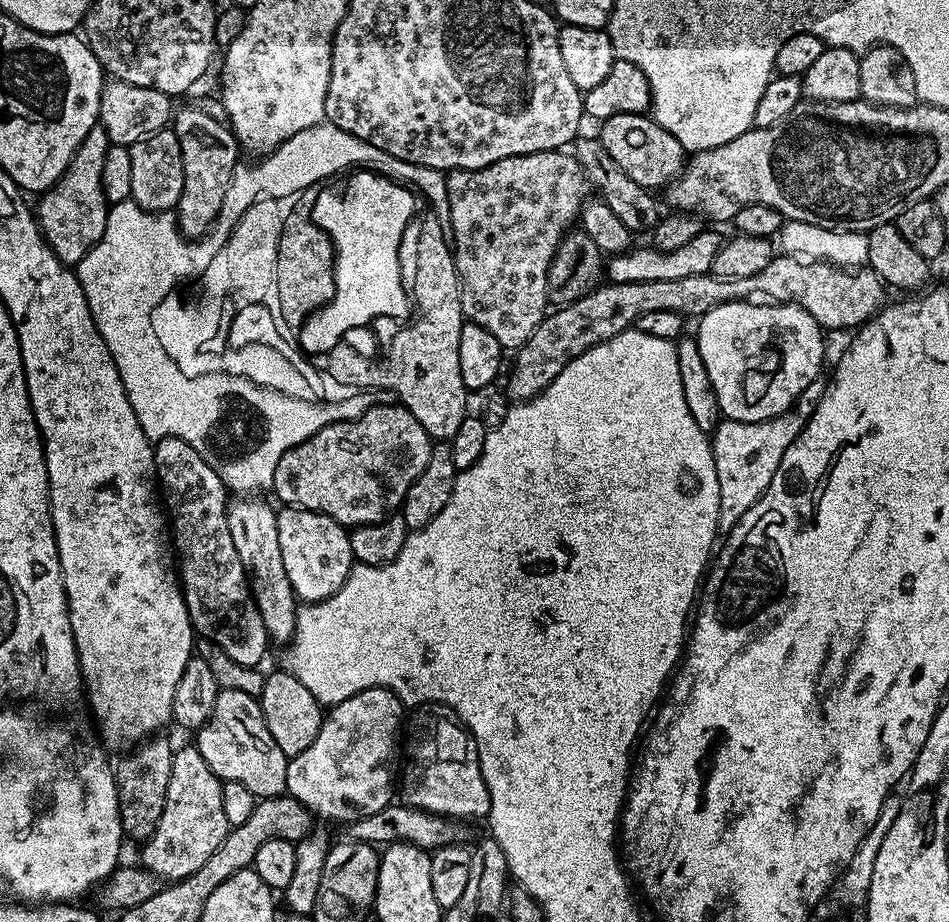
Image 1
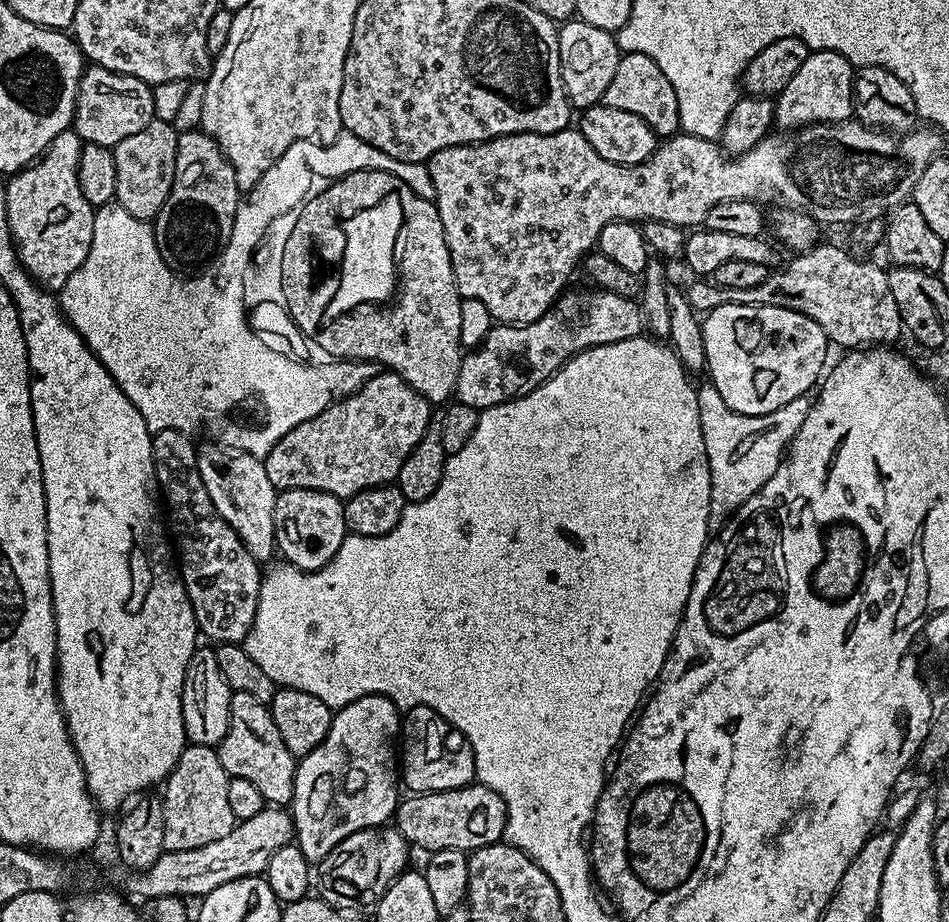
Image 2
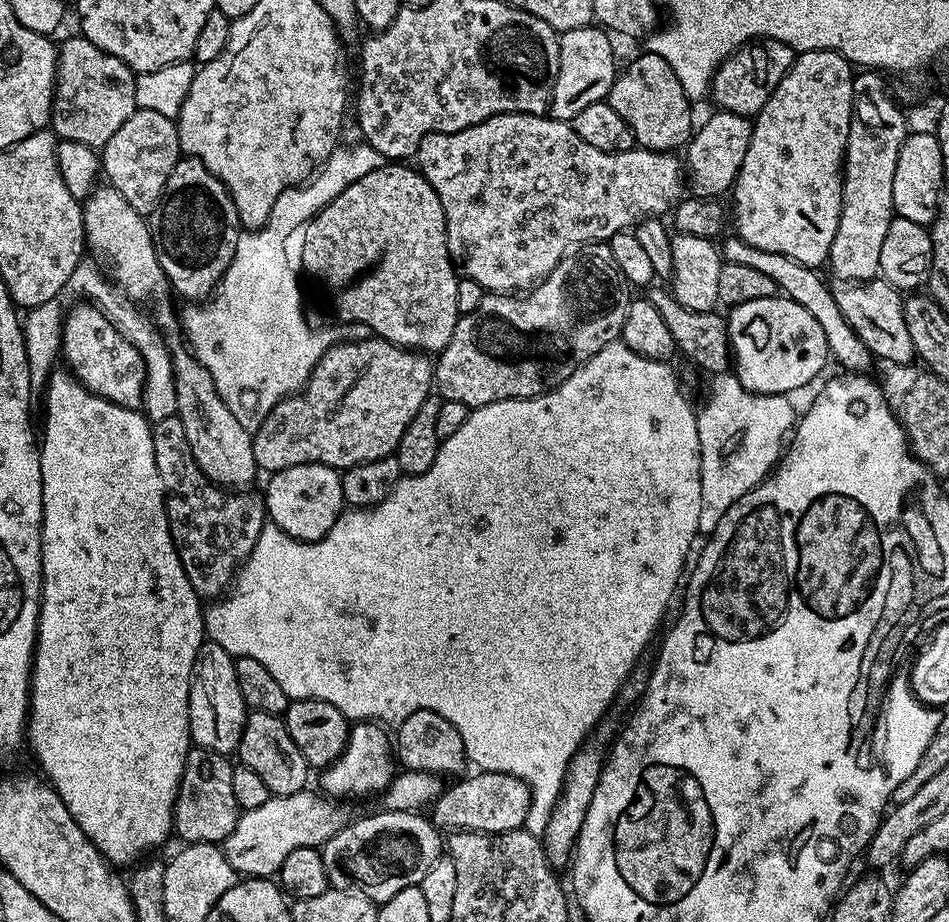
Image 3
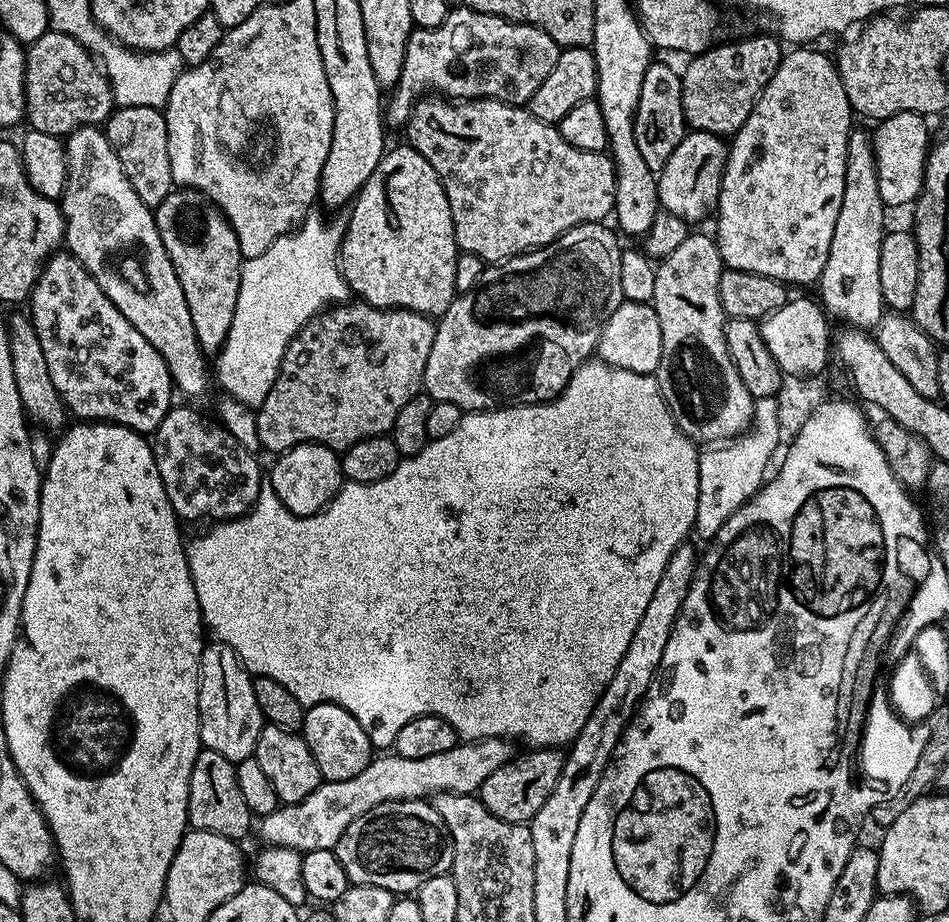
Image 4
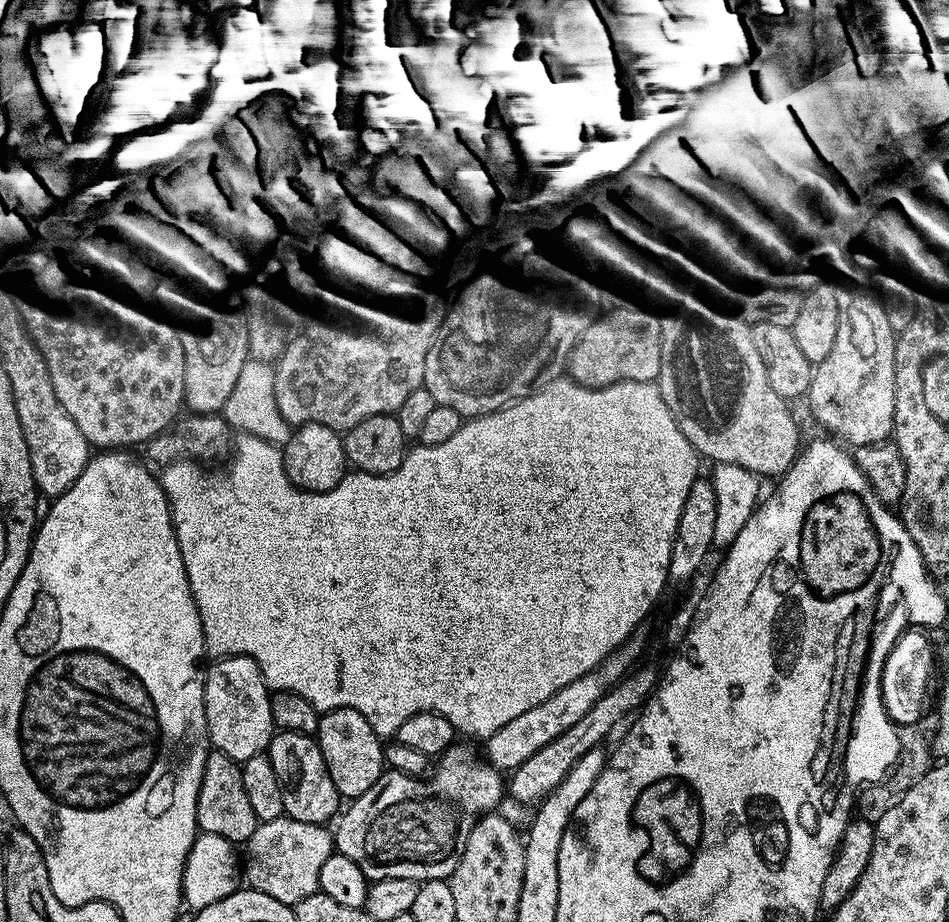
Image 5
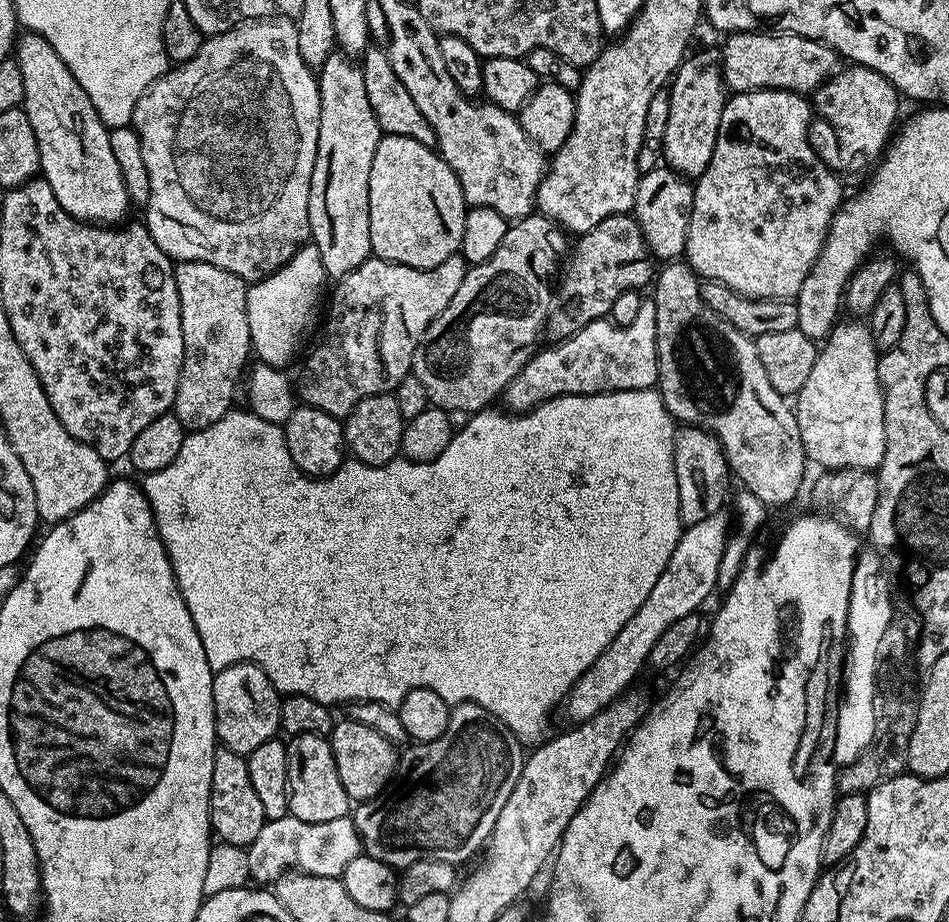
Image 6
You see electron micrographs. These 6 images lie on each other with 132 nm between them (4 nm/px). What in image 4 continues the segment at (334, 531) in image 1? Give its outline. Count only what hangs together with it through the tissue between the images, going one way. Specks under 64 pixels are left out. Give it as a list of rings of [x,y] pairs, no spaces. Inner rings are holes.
[[[299,444],[275,457],[270,487],[278,494],[282,506],[296,516],[312,516],[325,508],[340,492],[345,483],[340,469],[340,456],[333,448],[321,444]]]

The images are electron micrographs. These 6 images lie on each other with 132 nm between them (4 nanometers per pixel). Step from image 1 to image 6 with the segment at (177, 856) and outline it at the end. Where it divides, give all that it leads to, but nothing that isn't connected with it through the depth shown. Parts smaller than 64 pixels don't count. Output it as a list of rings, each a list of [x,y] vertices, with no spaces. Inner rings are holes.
[[[223,746],[217,747],[214,758],[212,793],[208,807],[212,832],[223,843],[233,844],[242,849],[247,849],[248,845],[254,842],[254,838],[258,838],[258,832],[262,830],[266,819],[262,801],[259,800],[258,794],[254,794],[254,786],[250,782],[247,759]]]

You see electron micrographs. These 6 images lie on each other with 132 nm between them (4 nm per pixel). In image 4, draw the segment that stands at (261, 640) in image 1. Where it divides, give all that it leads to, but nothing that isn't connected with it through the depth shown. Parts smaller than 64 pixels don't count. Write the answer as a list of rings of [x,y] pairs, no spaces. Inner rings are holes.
[[[173,406],[151,433],[150,443],[177,520],[236,520],[254,506],[262,487],[260,464],[252,457],[251,447],[241,443],[221,423],[207,424],[194,409]]]

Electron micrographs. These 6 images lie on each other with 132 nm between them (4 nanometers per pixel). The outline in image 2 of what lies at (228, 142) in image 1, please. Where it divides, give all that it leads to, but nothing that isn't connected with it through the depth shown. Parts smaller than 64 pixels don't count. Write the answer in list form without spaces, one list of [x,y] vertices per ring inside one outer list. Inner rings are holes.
[[[202,130],[178,135],[178,162],[174,186],[154,221],[156,245],[173,270],[196,268],[215,252],[223,253],[234,230],[234,218],[242,203],[242,193],[234,166],[230,166],[216,140]]]

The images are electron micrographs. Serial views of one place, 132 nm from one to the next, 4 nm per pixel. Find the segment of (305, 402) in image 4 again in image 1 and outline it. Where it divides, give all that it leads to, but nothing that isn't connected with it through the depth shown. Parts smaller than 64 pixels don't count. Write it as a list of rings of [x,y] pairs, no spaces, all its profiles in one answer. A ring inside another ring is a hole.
[[[399,402],[391,403],[375,403],[357,420],[339,420],[337,424],[327,424],[306,442],[286,450],[286,454],[282,454],[278,460],[271,486],[271,491],[276,492],[281,500],[279,503],[321,512],[349,530],[384,520],[393,510],[399,509],[414,478],[426,470],[434,441],[426,434],[426,430],[422,430],[422,422],[418,422],[408,408]]]

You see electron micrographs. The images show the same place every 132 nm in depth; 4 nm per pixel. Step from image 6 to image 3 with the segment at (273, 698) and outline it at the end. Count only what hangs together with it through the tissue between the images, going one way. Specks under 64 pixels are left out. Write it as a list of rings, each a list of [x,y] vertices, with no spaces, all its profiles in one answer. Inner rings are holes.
[[[205,642],[196,655],[196,665],[192,668],[192,685],[190,686],[190,698],[188,699],[188,721],[192,735],[192,744],[197,748],[214,750],[232,754],[239,749],[242,730],[248,721],[249,707],[244,703],[242,690],[238,690],[238,674],[236,673],[236,661],[230,653],[222,650],[222,646],[211,642]]]

